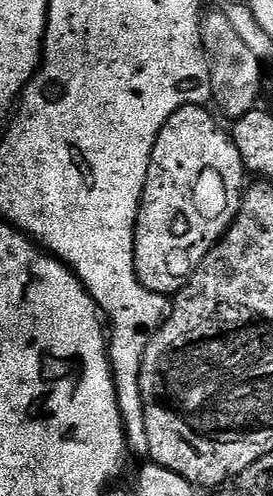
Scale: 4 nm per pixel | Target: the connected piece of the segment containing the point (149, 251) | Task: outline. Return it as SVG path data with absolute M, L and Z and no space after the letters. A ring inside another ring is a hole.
M201 105L180 107L180 111L173 113L168 123L164 123L156 147L152 147L148 179L144 183L134 232L134 266L140 283L155 295L173 295L184 288L187 277L226 234L242 202L242 180L247 180L248 174L242 167L240 151L236 151L233 136L218 126L219 118L208 110Z

